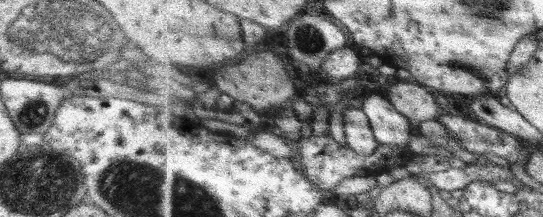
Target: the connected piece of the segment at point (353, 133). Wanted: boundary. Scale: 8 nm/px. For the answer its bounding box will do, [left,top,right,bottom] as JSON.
[345,107,381,155]

